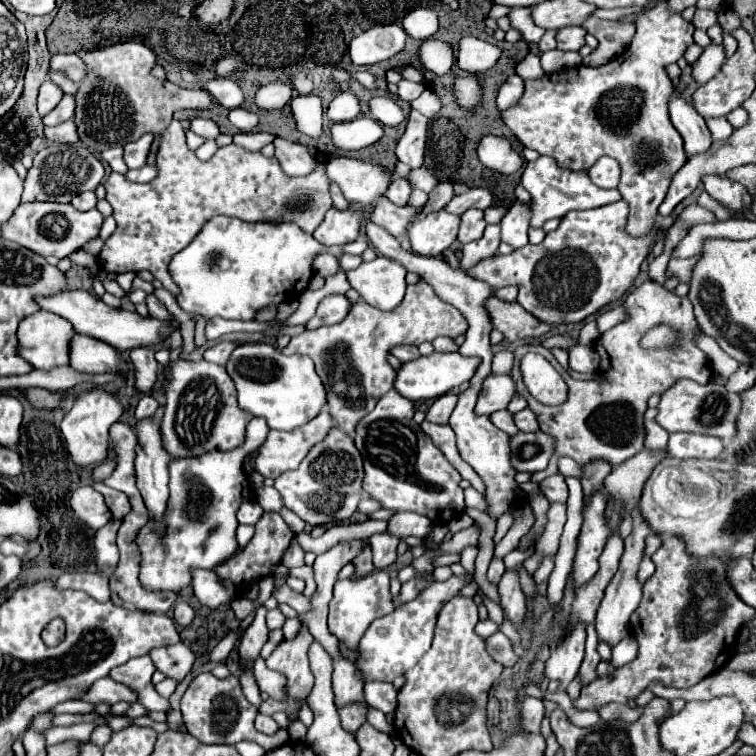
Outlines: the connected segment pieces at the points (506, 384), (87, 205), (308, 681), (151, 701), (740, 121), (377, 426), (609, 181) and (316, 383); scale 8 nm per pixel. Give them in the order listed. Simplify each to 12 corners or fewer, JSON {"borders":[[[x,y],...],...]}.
{"borders":[[[511,373],[489,375],[475,407],[477,415],[507,409],[515,397]],[[85,191],[71,201],[75,209],[89,211],[97,205],[93,191]],[[305,623],[265,661],[287,677],[287,703],[267,699],[261,715],[297,713],[313,687]],[[149,655],[129,659],[109,677],[135,689],[149,711],[167,711],[155,691]],[[743,107],[727,115],[733,127],[743,127],[749,119]],[[391,389],[359,421],[363,489],[437,523],[461,475]],[[601,157],[589,177],[603,189],[619,185],[619,163]],[[233,351],[239,407],[293,431],[325,405],[309,357]]]}

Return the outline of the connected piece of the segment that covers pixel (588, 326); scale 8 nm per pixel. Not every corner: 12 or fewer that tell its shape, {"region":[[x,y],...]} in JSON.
{"region":[[596,320],[580,331],[579,343],[593,345],[601,334]]}

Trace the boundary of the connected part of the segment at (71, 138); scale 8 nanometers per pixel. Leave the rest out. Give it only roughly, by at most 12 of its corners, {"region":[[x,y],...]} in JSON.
{"region":[[73,121],[45,127],[45,137],[55,143],[79,141]]}

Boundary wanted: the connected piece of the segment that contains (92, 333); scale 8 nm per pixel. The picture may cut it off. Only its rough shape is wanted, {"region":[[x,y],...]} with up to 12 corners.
{"region":[[89,291],[35,297],[77,333],[125,351],[159,343],[171,325],[113,309]]}

